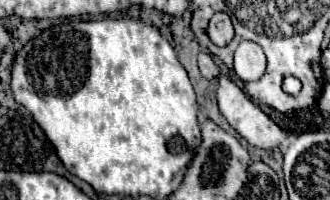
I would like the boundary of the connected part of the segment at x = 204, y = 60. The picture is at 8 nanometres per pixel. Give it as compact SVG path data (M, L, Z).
M201 52L198 54L198 66L200 73L202 73L206 79L214 79L214 77L218 75L218 71L220 71L220 69L214 65L212 57L210 57L207 52Z

